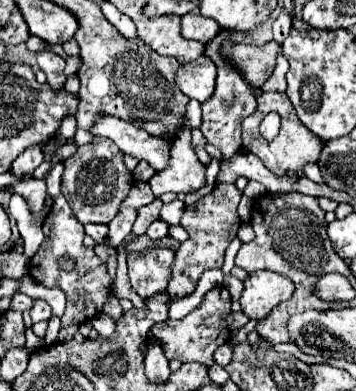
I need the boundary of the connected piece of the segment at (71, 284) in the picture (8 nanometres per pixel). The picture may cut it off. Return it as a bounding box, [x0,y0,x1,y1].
[30,164,112,326]

